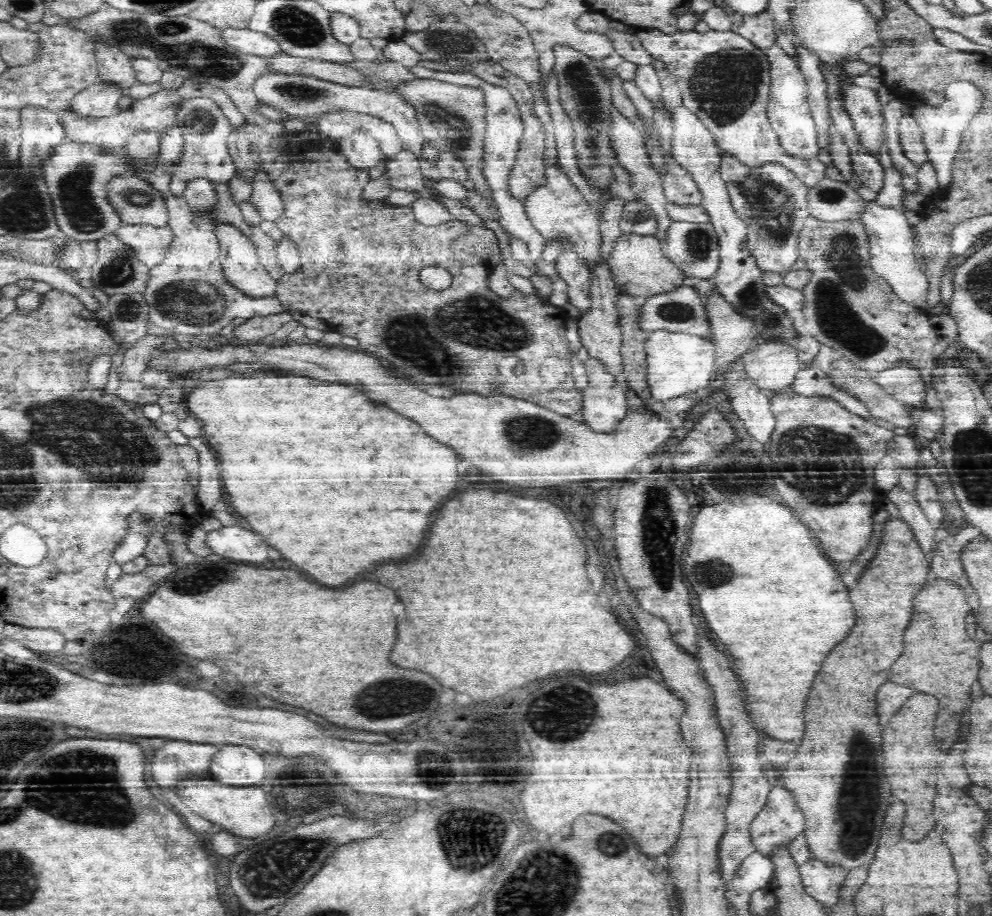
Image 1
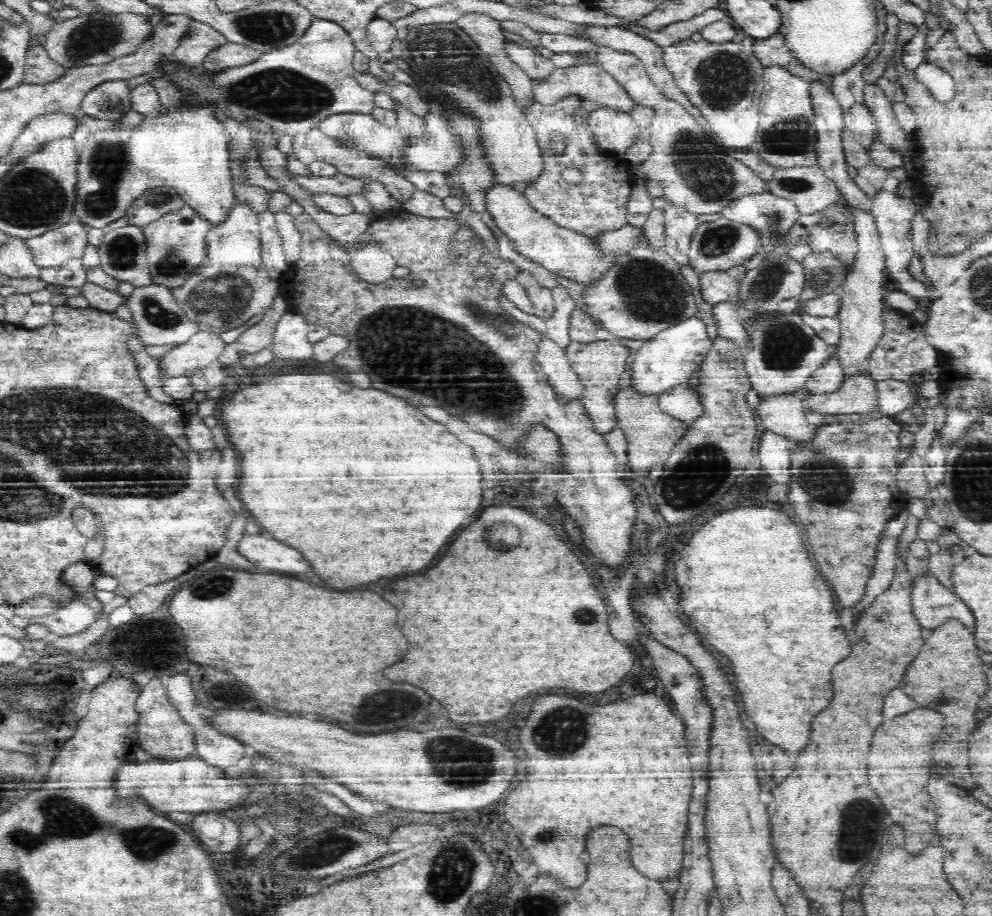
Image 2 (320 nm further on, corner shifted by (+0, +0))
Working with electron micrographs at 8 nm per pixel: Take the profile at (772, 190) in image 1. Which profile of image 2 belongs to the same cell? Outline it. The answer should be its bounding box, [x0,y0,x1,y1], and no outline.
[713,188,804,347]

